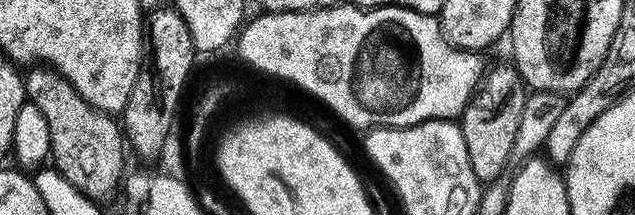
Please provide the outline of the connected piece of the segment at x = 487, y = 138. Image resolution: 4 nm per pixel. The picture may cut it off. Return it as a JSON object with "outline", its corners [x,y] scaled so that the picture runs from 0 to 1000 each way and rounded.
{"outline":[[[797,284],[765,326],[757,353],[757,391],[739,456],[732,521],[723,540],[729,656],[735,656],[735,730],[742,730],[742,786],[748,786],[748,823],[761,860],[797,809],[828,447],[830,409],[813,307]]]}

